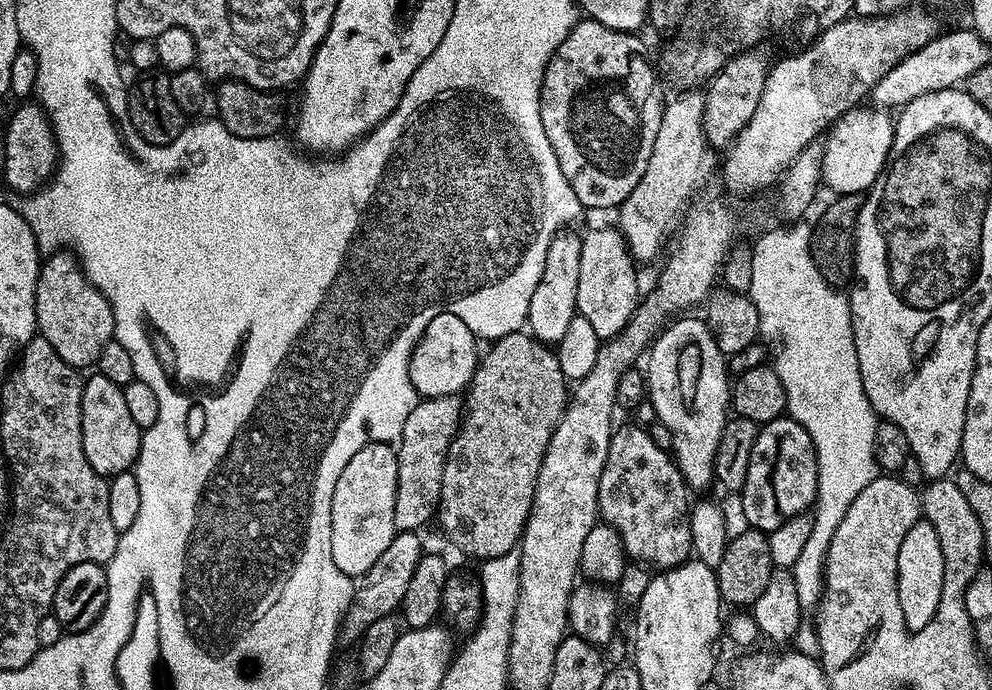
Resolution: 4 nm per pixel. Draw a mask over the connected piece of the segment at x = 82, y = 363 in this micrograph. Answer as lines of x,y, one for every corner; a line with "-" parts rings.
57,250
43,261
36,283
36,330
54,348
54,354
77,370
91,369
108,344
113,343
114,314
110,302
84,276
80,261
68,250

